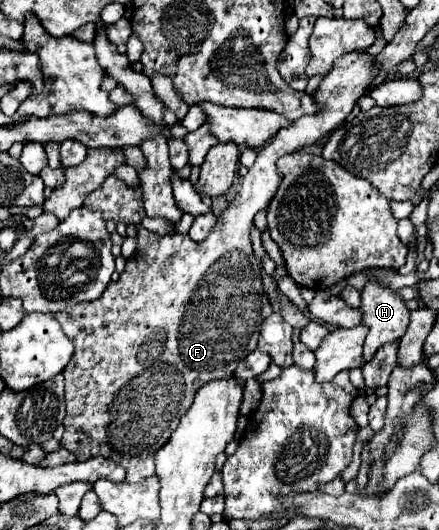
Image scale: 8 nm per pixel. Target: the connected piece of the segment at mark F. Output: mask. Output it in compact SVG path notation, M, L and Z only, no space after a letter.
M363 51L337 59L333 71L323 77L315 93L315 101L325 105L325 109L293 121L291 127L281 129L271 143L261 147L255 165L243 177L239 193L229 203L225 215L217 221L217 227L209 239L195 243L189 235L157 235L137 227L137 249L133 257L127 259L127 267L119 281L109 285L97 303L79 303L73 307L73 311L55 315L65 335L69 335L75 345L73 359L63 369L67 417L63 421L65 433L61 447L69 449L77 461L103 455L105 459L121 463L127 469L129 483L147 479L147 475L153 475L153 453L169 441L171 433L179 425L181 415L193 403L197 389L209 381L235 375L239 361L243 361L245 355L257 347L259 325L273 309L263 291L259 261L253 255L249 231L255 213L269 205L281 183L275 163L279 157L293 153L303 145L315 143L323 135L337 129L353 111L355 101L373 83L377 73L375 57Z

